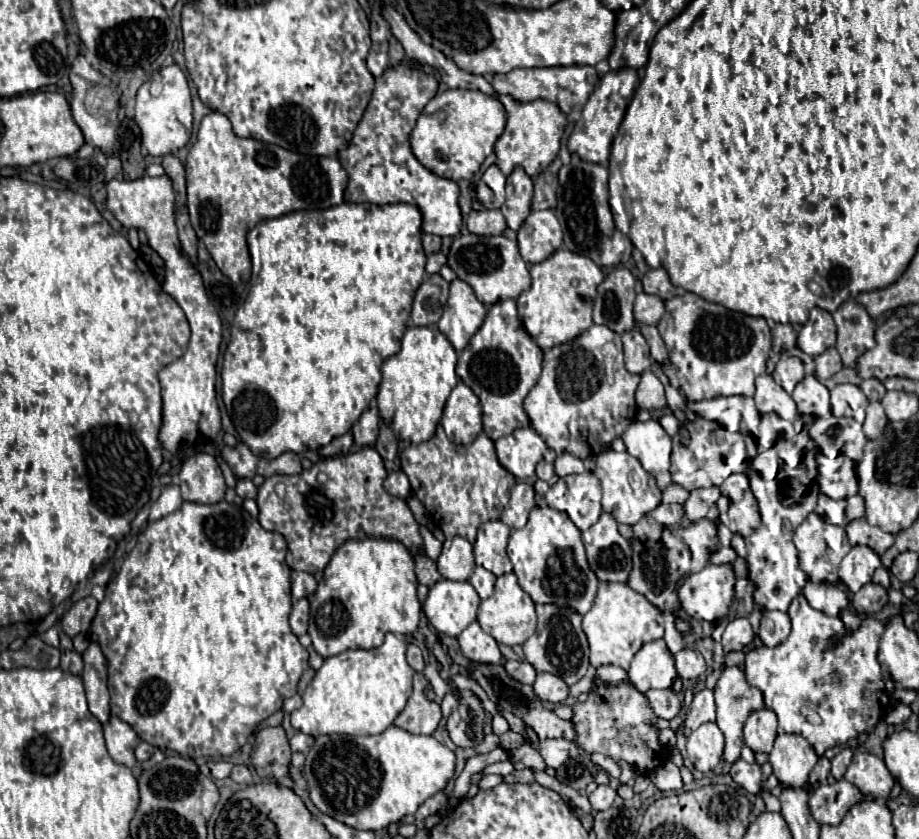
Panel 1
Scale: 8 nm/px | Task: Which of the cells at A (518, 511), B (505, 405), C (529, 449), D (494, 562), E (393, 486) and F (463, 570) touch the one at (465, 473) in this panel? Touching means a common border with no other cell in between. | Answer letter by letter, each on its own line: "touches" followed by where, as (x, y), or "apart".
A: touches (509, 499)
B: touches (488, 435)
C: touches (502, 465)
D: touches (481, 525)
E: touches (408, 480)
F: touches (461, 537)

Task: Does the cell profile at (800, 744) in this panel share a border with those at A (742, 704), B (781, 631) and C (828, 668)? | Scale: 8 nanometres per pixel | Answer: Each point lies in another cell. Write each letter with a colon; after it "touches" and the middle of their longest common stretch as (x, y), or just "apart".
A: apart
B: apart
C: touches (804, 739)

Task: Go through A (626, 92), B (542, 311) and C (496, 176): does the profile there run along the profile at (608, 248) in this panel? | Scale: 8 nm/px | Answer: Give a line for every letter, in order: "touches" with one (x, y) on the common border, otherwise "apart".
A: touches (591, 161)
B: touches (586, 257)
C: apart

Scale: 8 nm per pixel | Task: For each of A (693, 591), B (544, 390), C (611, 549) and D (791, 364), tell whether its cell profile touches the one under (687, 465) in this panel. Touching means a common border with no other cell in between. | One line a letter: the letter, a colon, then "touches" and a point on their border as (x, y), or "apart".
A: apart
B: apart
C: apart
D: apart

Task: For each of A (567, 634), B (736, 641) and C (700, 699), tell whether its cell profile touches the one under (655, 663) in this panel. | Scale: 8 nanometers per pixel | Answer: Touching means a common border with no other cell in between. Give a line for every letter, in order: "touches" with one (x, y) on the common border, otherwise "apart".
A: apart
B: apart
C: apart

